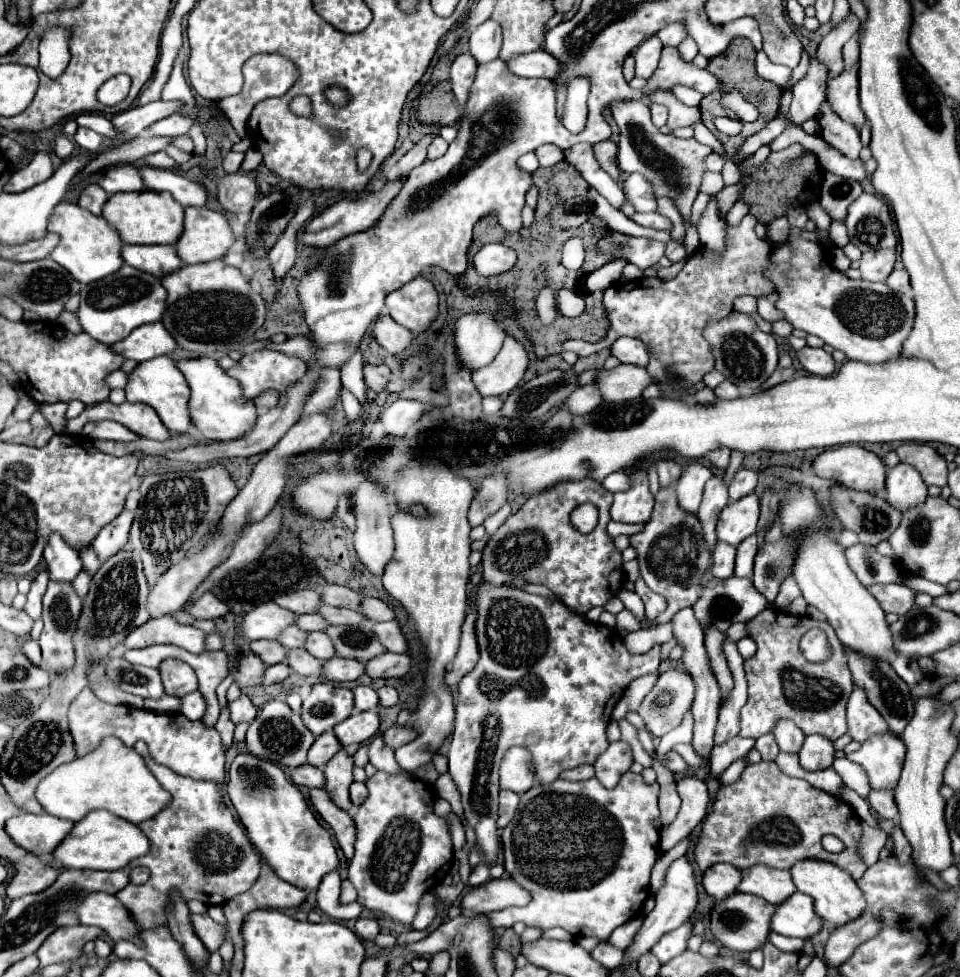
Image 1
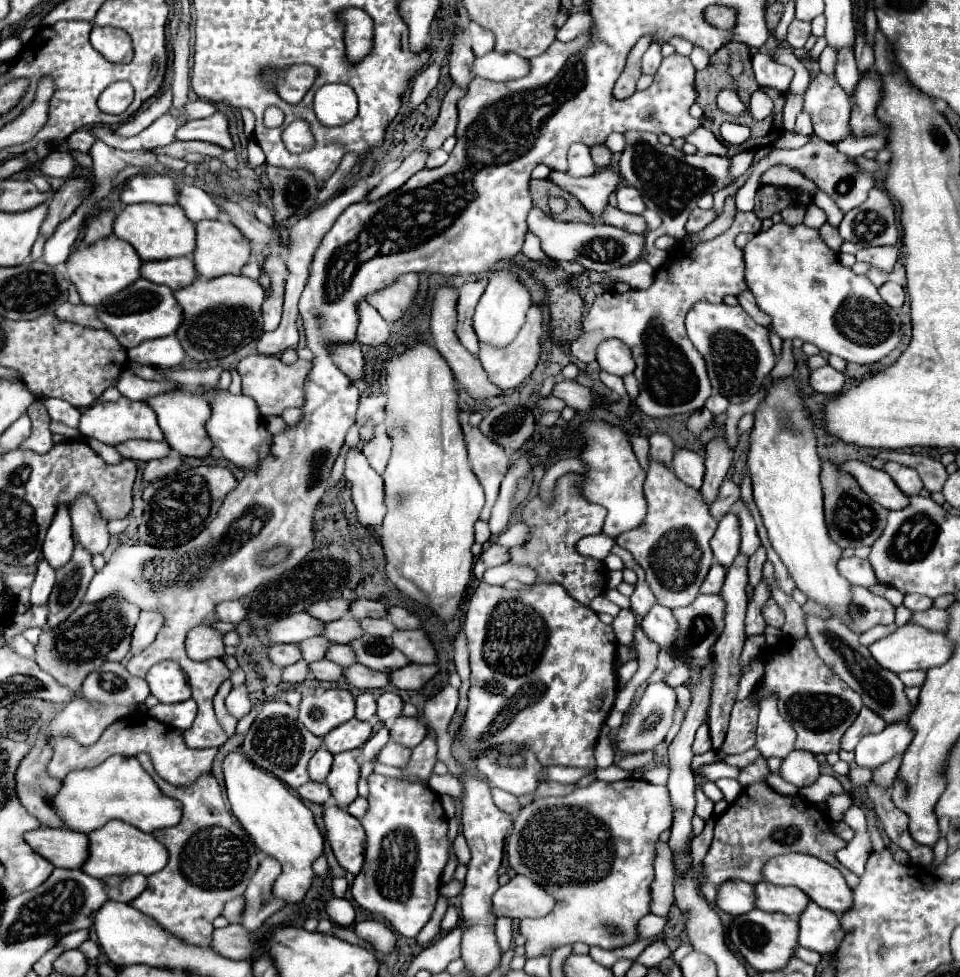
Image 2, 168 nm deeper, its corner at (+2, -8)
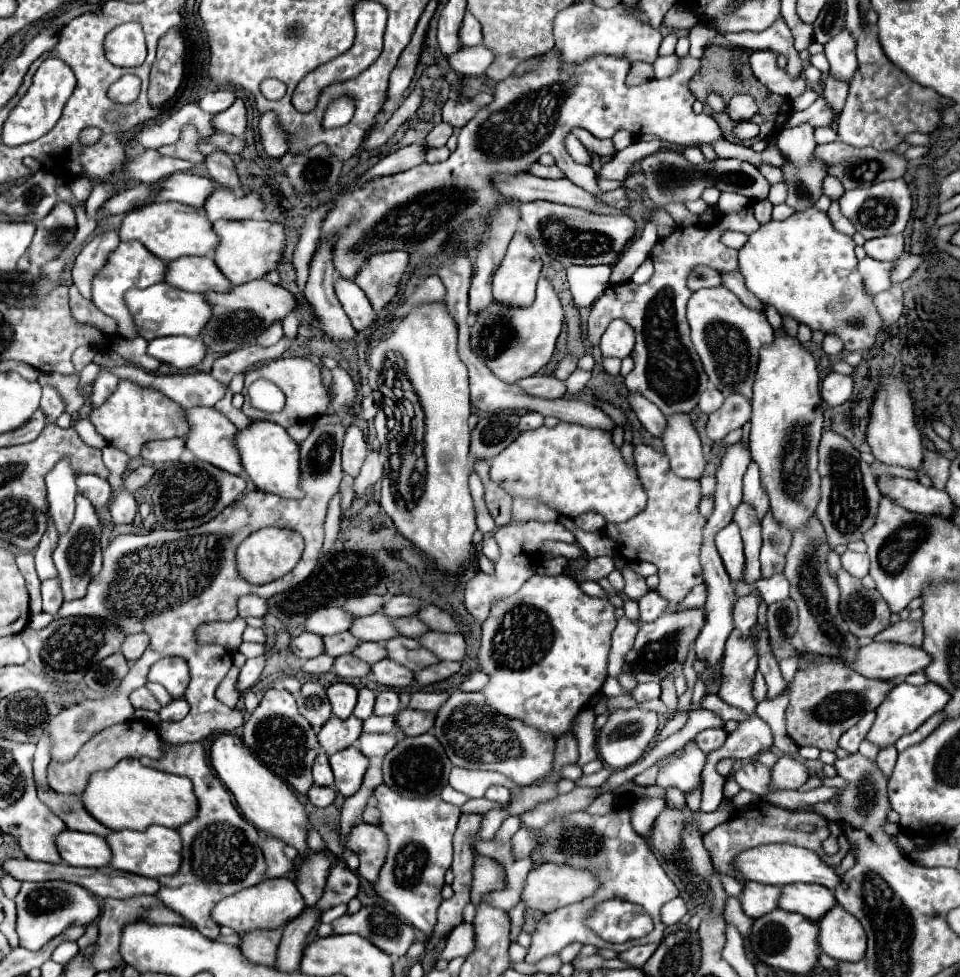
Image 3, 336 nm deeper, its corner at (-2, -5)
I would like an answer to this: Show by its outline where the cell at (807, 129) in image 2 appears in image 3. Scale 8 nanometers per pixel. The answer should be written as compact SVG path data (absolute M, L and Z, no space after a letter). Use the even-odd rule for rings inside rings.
M798 125L794 129L784 129L782 135L778 135L776 145L782 151L782 155L786 157L786 161L782 165L784 183L788 187L786 205L790 205L796 211L804 211L804 209L812 207L820 199L820 195L822 195L822 181L824 181L826 169L828 169L826 163L814 155L814 149L816 149L814 127L810 127L810 125Z

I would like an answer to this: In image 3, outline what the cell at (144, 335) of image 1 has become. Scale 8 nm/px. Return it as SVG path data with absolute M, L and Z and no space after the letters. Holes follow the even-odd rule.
M158 337L150 341L148 353L162 363L186 371L204 359L206 345L202 339L192 337Z

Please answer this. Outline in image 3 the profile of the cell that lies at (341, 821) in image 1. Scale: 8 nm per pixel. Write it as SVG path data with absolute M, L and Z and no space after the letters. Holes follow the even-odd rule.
M360 823L350 831L348 849L360 855L360 877L368 881L378 881L378 873L386 861L386 833L368 823Z

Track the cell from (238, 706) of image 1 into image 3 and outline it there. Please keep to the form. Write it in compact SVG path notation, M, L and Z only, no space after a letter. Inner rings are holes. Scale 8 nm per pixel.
M254 657L254 659L248 659L244 663L244 667L240 669L238 683L236 683L236 687L238 687L240 693L246 691L246 689L250 689L258 681L258 677L260 677L260 673L264 669L264 663L266 663L266 657Z

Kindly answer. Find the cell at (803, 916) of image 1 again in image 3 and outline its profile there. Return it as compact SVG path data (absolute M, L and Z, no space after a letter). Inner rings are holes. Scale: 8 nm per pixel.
M840 905L820 921L820 949L838 961L860 961L866 955L866 933L860 921Z

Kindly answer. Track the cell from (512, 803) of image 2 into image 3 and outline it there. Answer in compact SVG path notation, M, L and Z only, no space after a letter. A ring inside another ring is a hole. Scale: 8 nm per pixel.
M494 785L486 791L486 799L490 801L500 801L500 803L506 803L510 799L510 791L506 787L500 787L500 785Z

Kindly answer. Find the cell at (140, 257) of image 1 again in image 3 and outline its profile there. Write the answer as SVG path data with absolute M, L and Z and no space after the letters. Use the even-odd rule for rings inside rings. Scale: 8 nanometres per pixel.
M182 257L168 263L166 283L194 293L228 293L234 289L212 257Z

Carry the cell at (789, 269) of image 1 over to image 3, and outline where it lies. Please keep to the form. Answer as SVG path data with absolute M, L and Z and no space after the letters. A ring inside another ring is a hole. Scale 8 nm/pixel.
M810 207L784 221L772 219L760 225L738 251L738 271L746 287L762 303L774 305L780 315L790 315L812 331L834 331L844 341L844 349L862 351L872 347L882 321L872 297L862 293L854 247L854 239L836 231L824 211Z

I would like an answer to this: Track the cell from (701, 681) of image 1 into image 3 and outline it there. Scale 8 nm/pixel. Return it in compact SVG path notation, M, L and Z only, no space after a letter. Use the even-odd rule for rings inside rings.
M648 591L646 597L642 597L638 601L638 605L640 605L640 621L650 623L650 621L654 621L656 617L660 617L666 611L668 601L662 599L658 595L658 591Z

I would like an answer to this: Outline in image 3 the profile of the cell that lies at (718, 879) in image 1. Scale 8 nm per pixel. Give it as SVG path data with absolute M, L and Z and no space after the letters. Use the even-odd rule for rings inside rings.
M746 883L746 893L742 893L740 903L744 913L748 917L758 919L778 907L782 889L780 887L770 887L770 885L758 885L758 883Z

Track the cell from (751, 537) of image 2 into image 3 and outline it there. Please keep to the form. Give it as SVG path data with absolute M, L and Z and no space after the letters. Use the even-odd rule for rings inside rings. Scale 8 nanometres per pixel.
M750 463L746 475L744 475L744 501L750 501L750 505L754 505L758 519L762 519L770 507L768 503L768 493L762 487L760 481L760 469L756 463Z

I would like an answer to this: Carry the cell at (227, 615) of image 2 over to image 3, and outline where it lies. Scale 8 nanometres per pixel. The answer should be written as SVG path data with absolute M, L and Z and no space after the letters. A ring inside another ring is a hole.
M246 595L238 601L240 617L264 617L268 613L268 601L258 595Z

